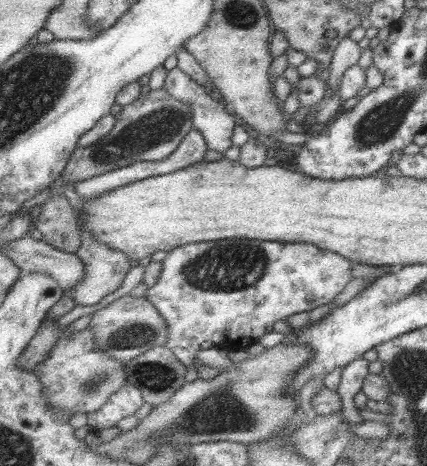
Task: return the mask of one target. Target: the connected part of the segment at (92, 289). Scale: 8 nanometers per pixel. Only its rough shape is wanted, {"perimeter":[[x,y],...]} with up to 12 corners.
{"perimeter":[[83,229],[76,253],[85,278],[66,292],[85,306],[99,304],[123,285],[131,267]]}

